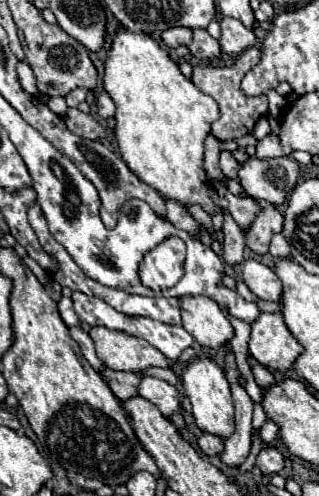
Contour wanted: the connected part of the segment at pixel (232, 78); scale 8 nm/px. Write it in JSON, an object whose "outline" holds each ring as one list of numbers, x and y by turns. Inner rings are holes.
{"outline":[[247,48,243,54,237,56,235,64,229,66,229,68,213,68,213,66,197,66,193,70,193,76,191,76,191,82,205,94,209,94,217,104,219,104,219,110,221,110,221,116,219,120,215,120,211,124,211,134,219,140,237,140,237,138,243,138,247,136,255,122,267,114,267,96,261,94,261,96,247,96,243,94,241,90,241,80,245,78,245,74,259,64,259,58,261,58,261,52,257,48]]}

